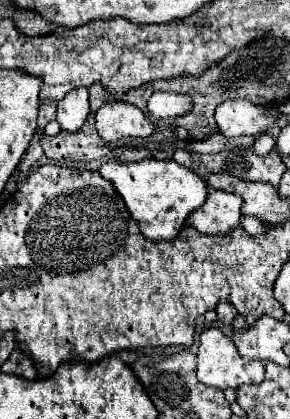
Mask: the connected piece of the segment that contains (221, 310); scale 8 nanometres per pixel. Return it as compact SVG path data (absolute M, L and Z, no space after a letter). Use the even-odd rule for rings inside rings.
M221 301L221 303L215 307L215 311L217 311L219 321L223 321L225 325L231 325L231 321L233 321L233 319L235 319L235 315L237 315L237 309L235 309L233 305L225 303L225 301Z

